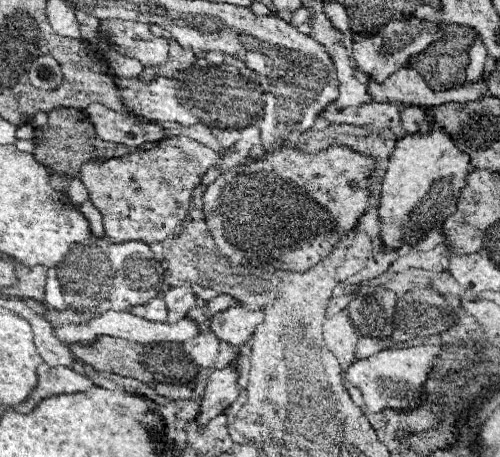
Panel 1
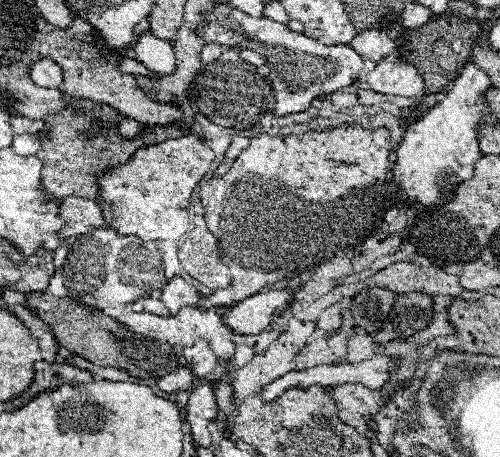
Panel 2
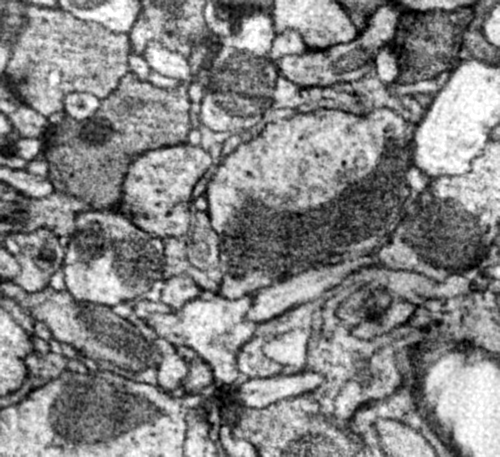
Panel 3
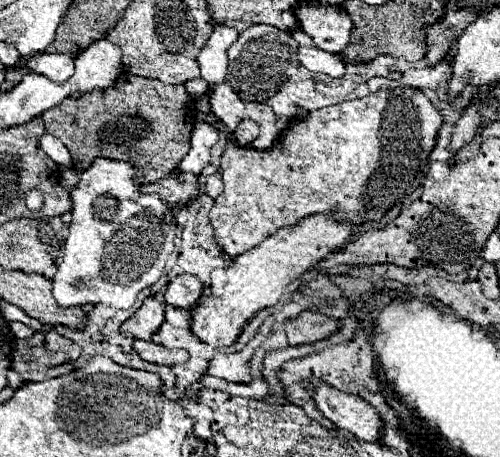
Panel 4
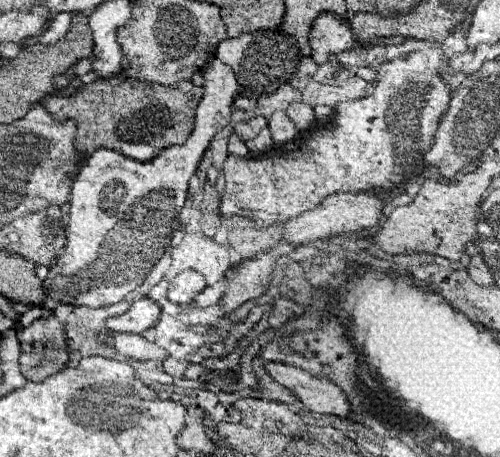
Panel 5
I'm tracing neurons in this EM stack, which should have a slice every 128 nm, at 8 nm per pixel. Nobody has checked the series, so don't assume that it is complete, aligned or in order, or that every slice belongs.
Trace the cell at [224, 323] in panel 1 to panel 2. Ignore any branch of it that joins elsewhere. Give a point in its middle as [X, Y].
[253, 316]

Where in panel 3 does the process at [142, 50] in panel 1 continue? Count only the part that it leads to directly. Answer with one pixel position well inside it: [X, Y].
[166, 63]

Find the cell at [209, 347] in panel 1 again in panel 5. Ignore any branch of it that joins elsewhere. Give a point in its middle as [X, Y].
[193, 438]

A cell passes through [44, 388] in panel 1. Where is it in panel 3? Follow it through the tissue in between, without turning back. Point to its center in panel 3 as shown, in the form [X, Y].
[42, 367]

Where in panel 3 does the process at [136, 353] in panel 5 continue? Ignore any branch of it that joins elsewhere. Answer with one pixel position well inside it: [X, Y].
[173, 371]

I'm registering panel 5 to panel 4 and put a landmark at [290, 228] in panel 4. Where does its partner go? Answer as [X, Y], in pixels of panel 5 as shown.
[290, 228]

